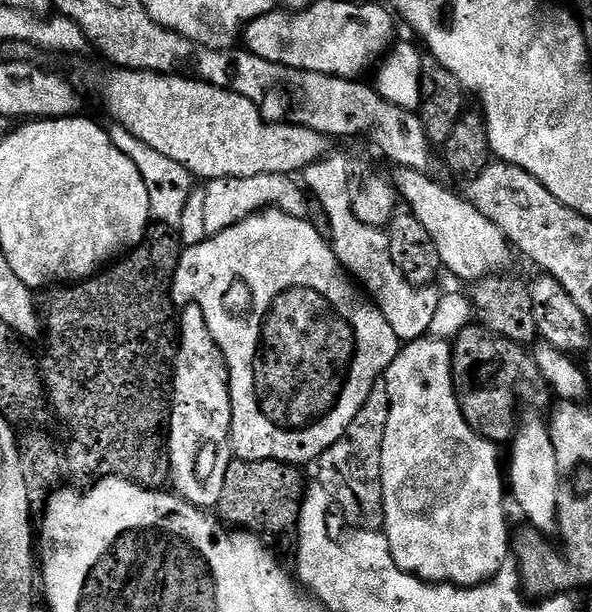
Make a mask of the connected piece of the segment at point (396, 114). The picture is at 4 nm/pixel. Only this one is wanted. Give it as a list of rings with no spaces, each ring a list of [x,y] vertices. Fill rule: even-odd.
[[[207,46],[201,47],[200,52],[196,56],[196,72],[195,75],[199,79],[205,80],[207,84],[213,84],[219,88],[229,88],[231,92],[237,92],[242,94],[246,98],[250,98],[250,102],[254,102],[254,106],[258,106],[260,111],[260,116],[263,120],[268,121],[269,124],[297,124],[303,128],[309,128],[315,132],[320,132],[323,136],[329,138],[335,138],[335,136],[372,136],[374,143],[380,147],[381,152],[390,160],[393,160],[393,165],[399,166],[401,168],[413,168],[419,172],[427,173],[429,167],[432,164],[432,151],[434,151],[433,145],[428,139],[428,135],[425,134],[424,127],[420,121],[419,115],[413,114],[409,109],[399,108],[394,106],[390,102],[386,102],[376,93],[375,87],[371,83],[360,84],[359,79],[353,78],[350,80],[343,80],[340,76],[327,76],[326,74],[318,74],[317,72],[307,72],[306,70],[294,70],[290,66],[282,66],[278,62],[266,62],[266,58],[258,58],[253,52],[247,50],[239,50],[240,52],[231,52],[233,49],[231,47],[225,46],[222,48],[210,48]]]

